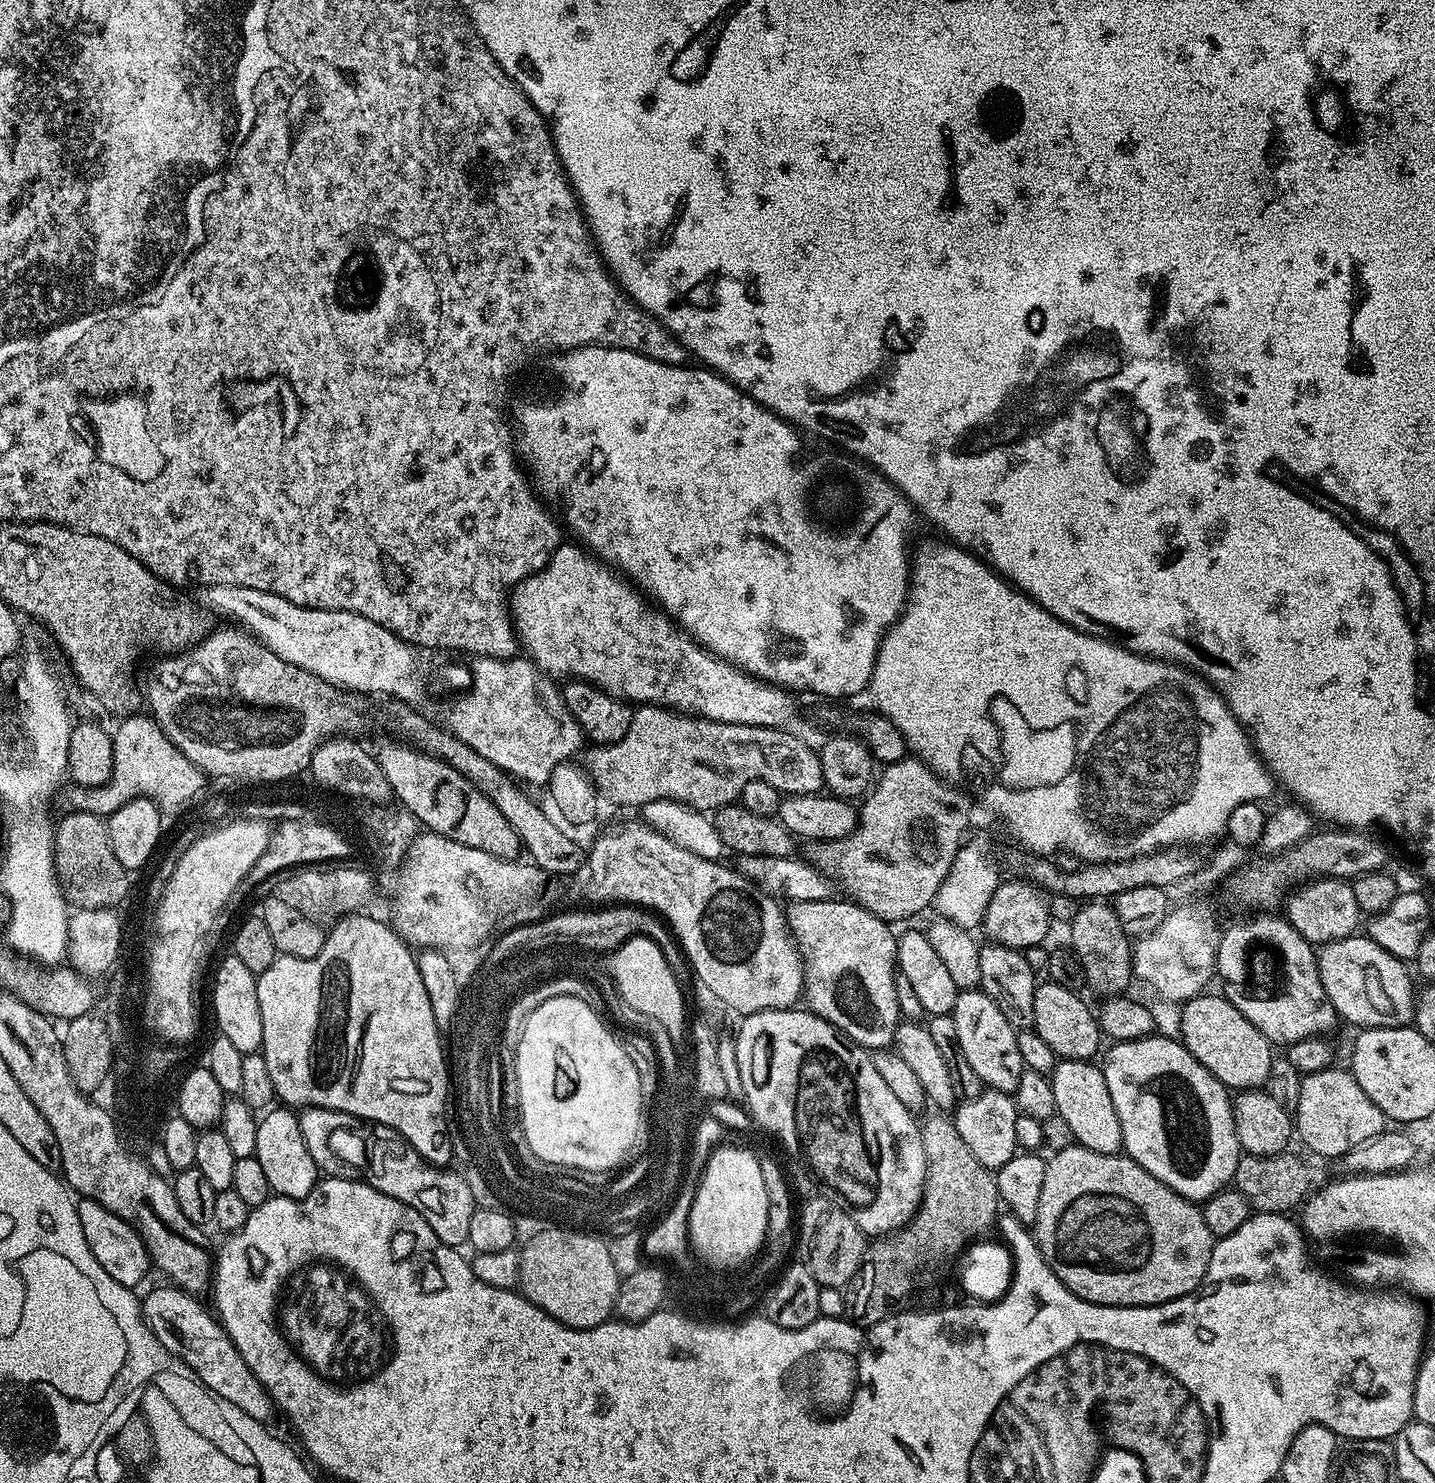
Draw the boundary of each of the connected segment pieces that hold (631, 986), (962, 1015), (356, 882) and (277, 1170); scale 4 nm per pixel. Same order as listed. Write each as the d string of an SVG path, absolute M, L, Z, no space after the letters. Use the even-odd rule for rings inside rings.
M629 936L621 940L607 953L606 972L612 975L612 984L624 999L625 1006L639 1012L641 1017L653 1014L668 1023L668 1027L689 1019L684 992L680 989L683 988L682 982L670 968L670 962L666 962L666 954L662 954L660 947L649 936Z
M964 990L956 999L956 1005L950 1014L958 1029L962 1054L966 1062L970 1062L974 1074L978 1074L980 1081L991 1091L1015 1094L1026 1069L1018 1050L1018 1029L1008 1021L1006 1014L1002 1014L1002 1010L998 1010L998 1002L994 1002L994 998L982 991Z
M348 862L305 864L304 867L288 868L268 880L266 888L271 899L286 902L302 914L317 922L335 922L341 916L356 914L372 896L372 876L360 868L351 868Z
M272 1106L259 1117L256 1157L266 1173L273 1193L291 1200L301 1200L311 1194L318 1183L318 1171L310 1150L303 1141L299 1115L288 1106ZM265 1115L265 1116L264 1116Z

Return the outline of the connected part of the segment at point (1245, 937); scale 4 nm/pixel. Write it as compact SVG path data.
M1252 914L1249 920L1244 920L1241 924L1232 924L1228 929L1224 928L1220 937L1220 946L1216 949L1216 972L1218 973L1218 980L1224 983L1222 995L1225 1000L1229 1000L1238 1010L1242 1010L1245 1018L1274 1046L1280 1046L1280 1044L1281 1046L1287 1046L1294 1042L1309 1040L1312 1036L1323 1037L1325 1034L1328 1034L1328 1031L1335 1024L1338 1024L1338 1017L1334 1006L1330 1002L1330 998L1326 994L1326 990L1322 986L1322 978L1318 974L1316 957L1317 953L1314 951L1313 945L1309 944L1306 938L1302 938L1302 934L1298 934L1298 930L1294 930L1294 926L1289 924L1287 919L1280 917L1279 920L1276 914Z

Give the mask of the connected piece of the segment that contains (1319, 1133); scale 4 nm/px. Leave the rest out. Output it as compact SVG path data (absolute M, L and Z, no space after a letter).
M1339 1066L1324 1068L1321 1072L1309 1072L1303 1077L1301 1082L1301 1093L1299 1095L1298 1106L1294 1113L1294 1132L1306 1147L1312 1152L1317 1152L1320 1156L1333 1156L1339 1158L1344 1156L1354 1146L1362 1146L1366 1138L1374 1138L1374 1134L1385 1131L1386 1117L1370 1098L1366 1098L1366 1090L1358 1086L1358 1082L1353 1078L1351 1071L1344 1072Z

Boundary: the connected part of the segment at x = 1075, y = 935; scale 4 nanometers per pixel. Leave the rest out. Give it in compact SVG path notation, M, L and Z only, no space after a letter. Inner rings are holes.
M1096 898L1091 902L1084 902L1072 916L1072 948L1080 955L1080 960L1084 963L1084 976L1103 994L1120 994L1125 991L1128 980L1133 979L1132 975L1132 950L1133 941L1127 932L1124 931L1122 922L1118 922L1118 914L1111 903L1103 899Z

